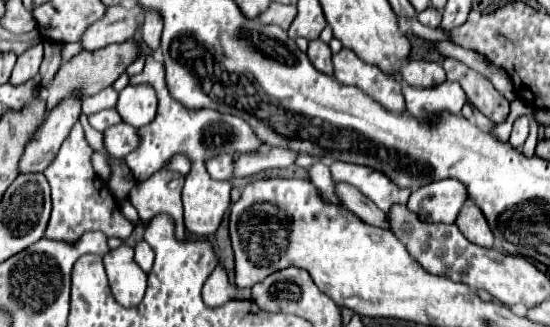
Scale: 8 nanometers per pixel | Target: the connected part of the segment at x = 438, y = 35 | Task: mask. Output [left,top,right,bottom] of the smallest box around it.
[408,18,449,41]

